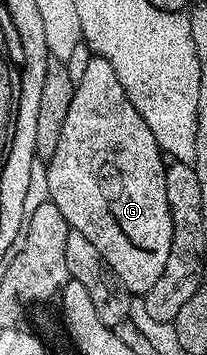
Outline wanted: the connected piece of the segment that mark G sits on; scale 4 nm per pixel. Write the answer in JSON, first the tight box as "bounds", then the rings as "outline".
{"bounds":[46,58,172,296],"outline":[[[91,58],[82,72],[82,80],[76,82],[74,100],[70,100],[62,136],[58,136],[58,148],[54,148],[54,156],[46,165],[49,199],[66,216],[69,227],[82,232],[98,248],[102,260],[116,273],[129,295],[143,296],[150,292],[170,256],[172,221],[166,200],[166,158],[154,140],[154,132],[146,128],[146,120],[138,116],[138,108],[130,104],[126,88],[118,84],[118,75],[104,58]]]}

